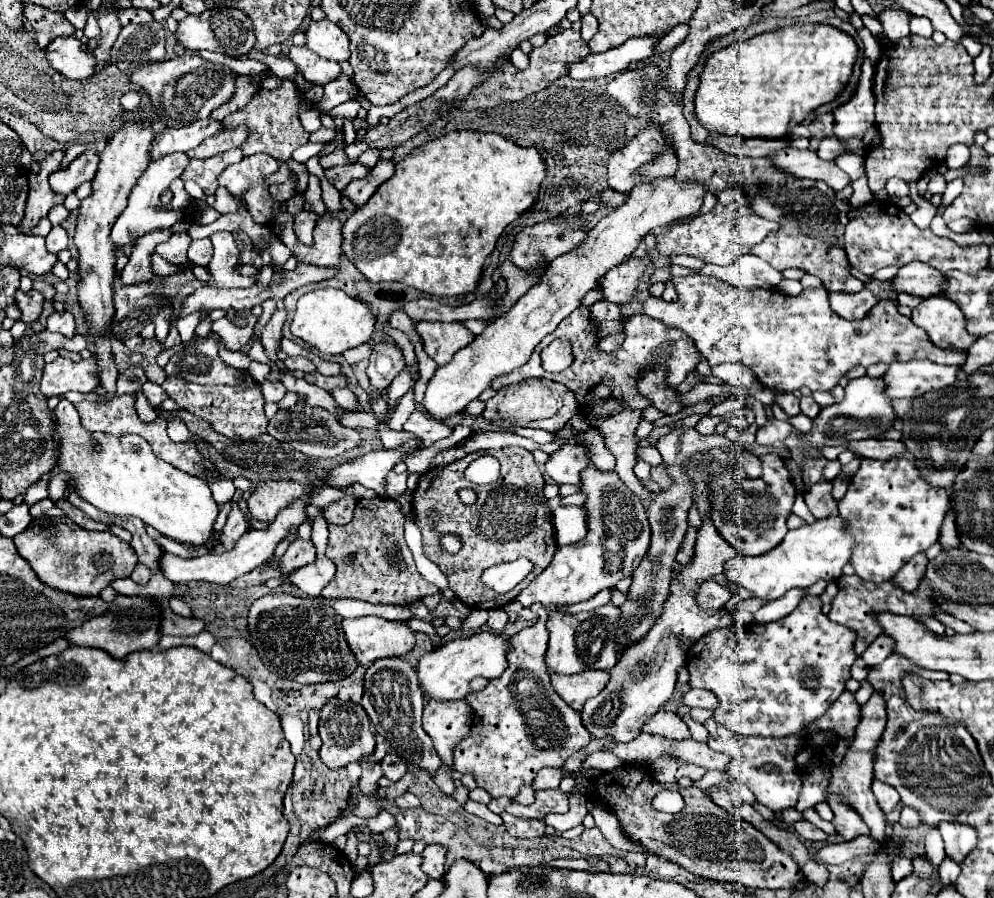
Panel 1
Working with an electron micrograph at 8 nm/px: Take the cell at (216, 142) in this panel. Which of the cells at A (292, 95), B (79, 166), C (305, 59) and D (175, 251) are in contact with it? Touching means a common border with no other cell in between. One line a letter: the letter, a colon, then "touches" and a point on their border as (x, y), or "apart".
A: touches (238, 126)
B: apart
C: apart
D: apart

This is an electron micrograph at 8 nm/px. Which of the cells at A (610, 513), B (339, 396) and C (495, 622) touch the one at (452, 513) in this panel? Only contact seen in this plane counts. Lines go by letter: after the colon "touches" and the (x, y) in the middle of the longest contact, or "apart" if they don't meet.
A: touches (539, 573)
B: apart
C: touches (496, 608)

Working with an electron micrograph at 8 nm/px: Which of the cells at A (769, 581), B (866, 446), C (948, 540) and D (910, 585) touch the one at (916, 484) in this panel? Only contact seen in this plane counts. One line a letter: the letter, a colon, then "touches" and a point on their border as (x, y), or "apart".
A: touches (850, 533)
B: touches (885, 459)
C: touches (942, 524)
D: touches (907, 562)

